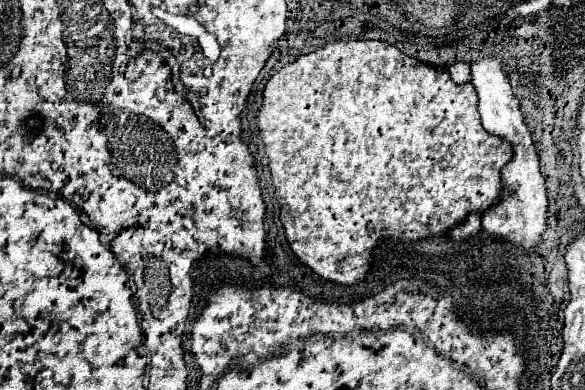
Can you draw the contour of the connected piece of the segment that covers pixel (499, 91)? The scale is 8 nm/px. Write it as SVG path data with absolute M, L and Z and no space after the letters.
M480 58L476 64L472 64L472 84L478 92L478 112L482 116L484 130L512 144L512 158L502 168L502 198L482 214L482 226L490 234L510 240L516 246L528 250L542 240L548 210L544 178L538 170L538 154L532 144L532 136L524 124L518 100L512 94L508 78L502 74L500 64L494 58Z

